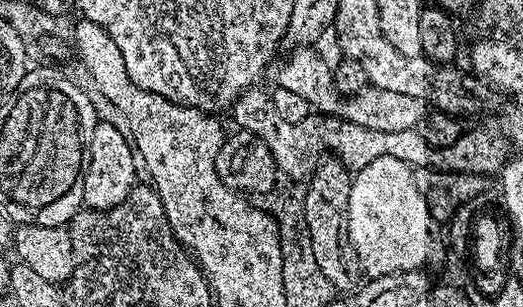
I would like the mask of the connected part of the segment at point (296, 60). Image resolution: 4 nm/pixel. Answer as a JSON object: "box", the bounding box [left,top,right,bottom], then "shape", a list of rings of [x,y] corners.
{"box":[275,46,427,133],"shape":[[[316,46],[292,48],[289,56],[282,61],[275,80],[276,86],[299,93],[299,97],[303,97],[303,101],[307,101],[314,112],[363,125],[363,129],[379,129],[379,133],[414,130],[427,114],[427,105],[422,99],[407,97],[407,93],[395,93],[392,89],[366,85],[353,95],[344,95],[336,88],[330,64],[321,63],[321,55],[317,50]]]}

